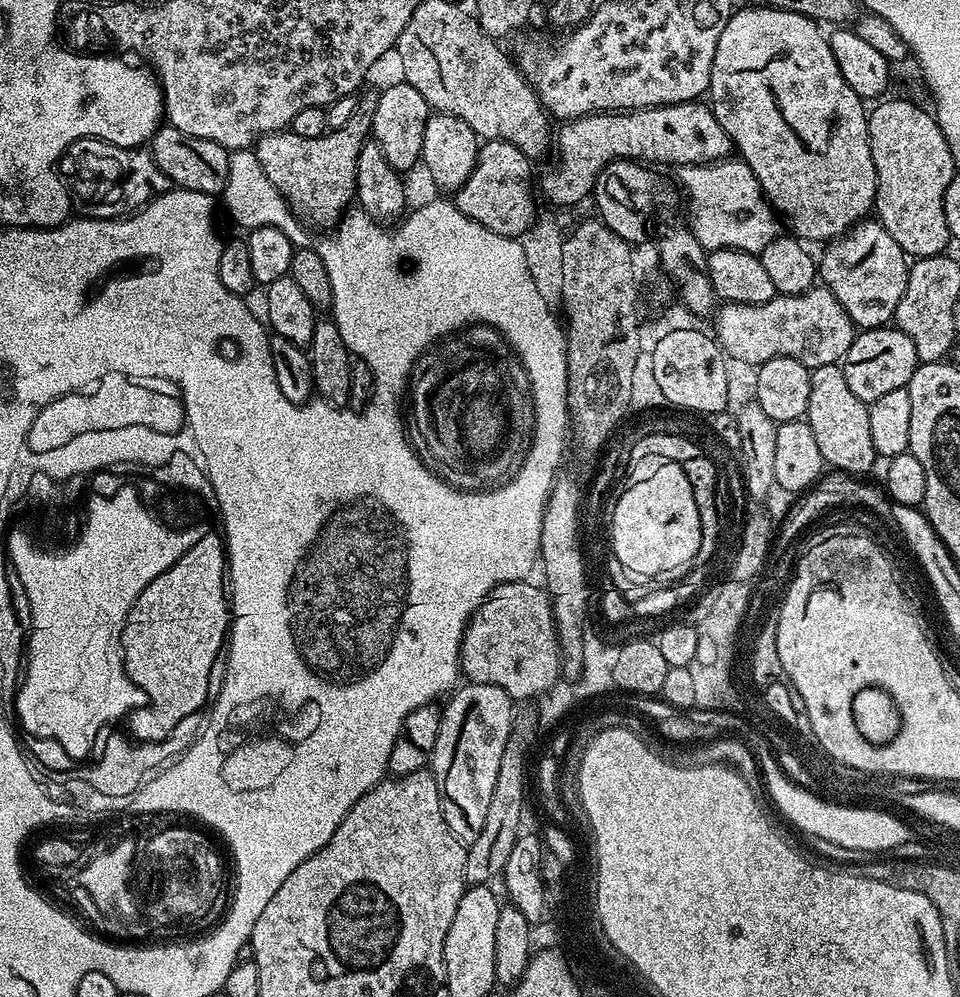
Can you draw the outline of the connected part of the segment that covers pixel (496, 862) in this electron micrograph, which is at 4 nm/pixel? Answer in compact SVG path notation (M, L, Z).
M513 723L510 734L506 738L506 750L502 750L502 766L498 766L498 782L494 782L494 794L490 794L490 807L486 809L486 822L482 826L482 834L467 845L465 885L488 884L499 877L506 866L506 858L510 858L510 850L514 850L514 842L522 835L520 823L524 820L524 755L532 748L536 740L536 728L532 724Z

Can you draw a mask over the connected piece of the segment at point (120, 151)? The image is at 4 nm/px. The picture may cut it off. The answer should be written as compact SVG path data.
M88 137L86 139L75 140L68 147L64 158L65 161L68 160L68 170L71 176L80 180L77 182L75 188L73 186L70 195L72 198L71 209L82 218L113 219L131 213L144 207L155 195L160 195L164 191L167 191L170 186L170 181L158 170L157 164L152 158L151 151L146 148L130 151L121 145L106 143L104 140Z

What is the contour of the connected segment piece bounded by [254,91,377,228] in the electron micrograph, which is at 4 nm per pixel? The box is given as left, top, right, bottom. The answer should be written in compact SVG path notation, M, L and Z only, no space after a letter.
M359 93L354 114L350 114L341 128L325 131L323 135L306 138L291 130L266 132L255 137L254 151L258 165L266 178L282 194L292 213L305 225L335 225L349 209L356 194L356 170L358 150L369 139L372 130L372 115L377 93Z

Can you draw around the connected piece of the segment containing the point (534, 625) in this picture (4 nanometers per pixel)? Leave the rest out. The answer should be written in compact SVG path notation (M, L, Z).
M526 579L497 584L476 607L460 639L463 679L498 686L514 702L540 697L562 680L562 649L552 600L539 583L532 583Z

